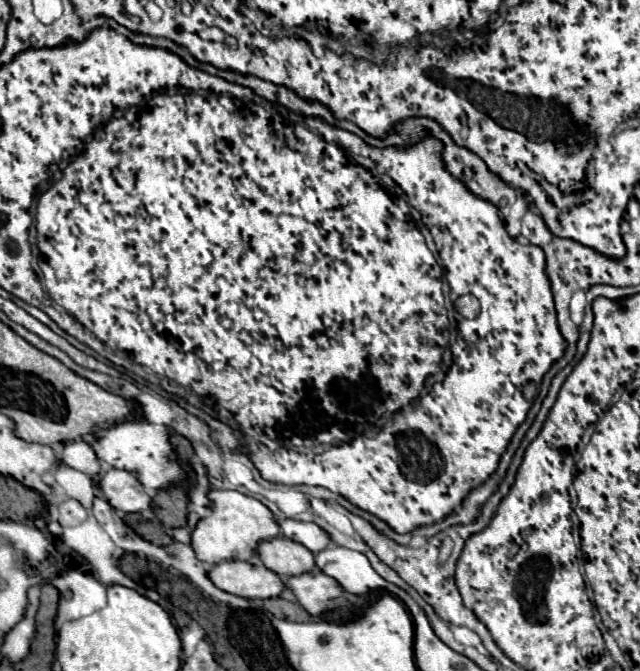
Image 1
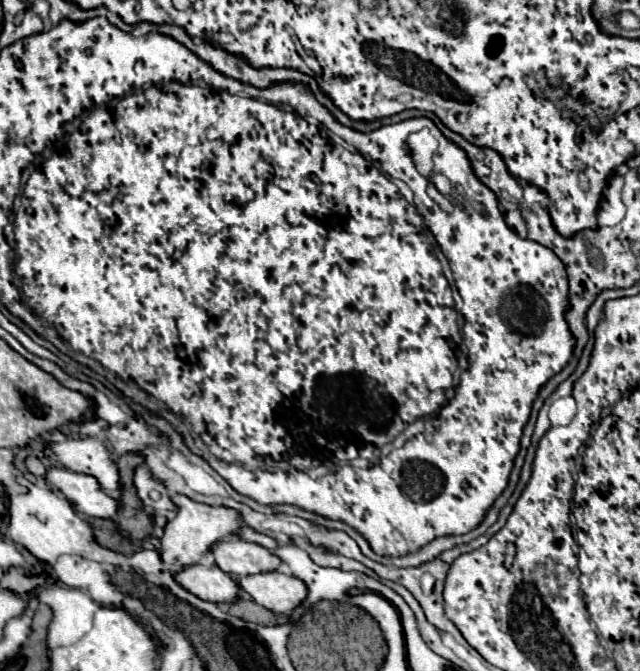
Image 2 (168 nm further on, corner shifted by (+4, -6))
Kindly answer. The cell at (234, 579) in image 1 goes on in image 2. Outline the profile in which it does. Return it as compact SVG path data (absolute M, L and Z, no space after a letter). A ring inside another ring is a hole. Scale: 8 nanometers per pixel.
M190 566L176 574L176 580L192 594L210 602L236 602L240 596L240 586L234 576L222 572L218 566Z

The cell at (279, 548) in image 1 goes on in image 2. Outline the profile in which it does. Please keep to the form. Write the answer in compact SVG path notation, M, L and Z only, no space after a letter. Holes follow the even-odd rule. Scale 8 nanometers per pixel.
M228 538L220 542L214 548L214 556L218 568L222 568L226 574L238 576L274 572L282 564L282 560L272 550L240 538Z

